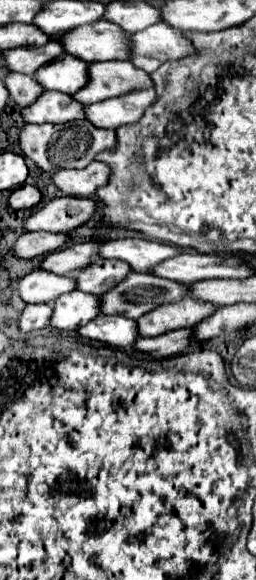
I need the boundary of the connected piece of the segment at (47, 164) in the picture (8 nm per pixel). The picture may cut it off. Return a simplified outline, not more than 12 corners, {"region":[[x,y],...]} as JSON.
{"region":[[88,121],[24,125],[22,155],[36,167],[84,169],[116,133]]}

